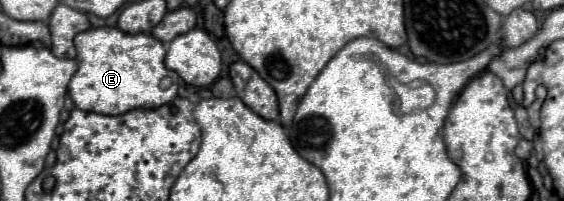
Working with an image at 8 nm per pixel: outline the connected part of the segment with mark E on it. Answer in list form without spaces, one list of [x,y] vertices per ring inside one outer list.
[[[99,27],[73,39],[79,69],[69,83],[77,109],[101,115],[121,115],[139,107],[161,107],[177,97],[177,75],[165,69],[165,47],[149,33],[129,35],[117,27]]]

